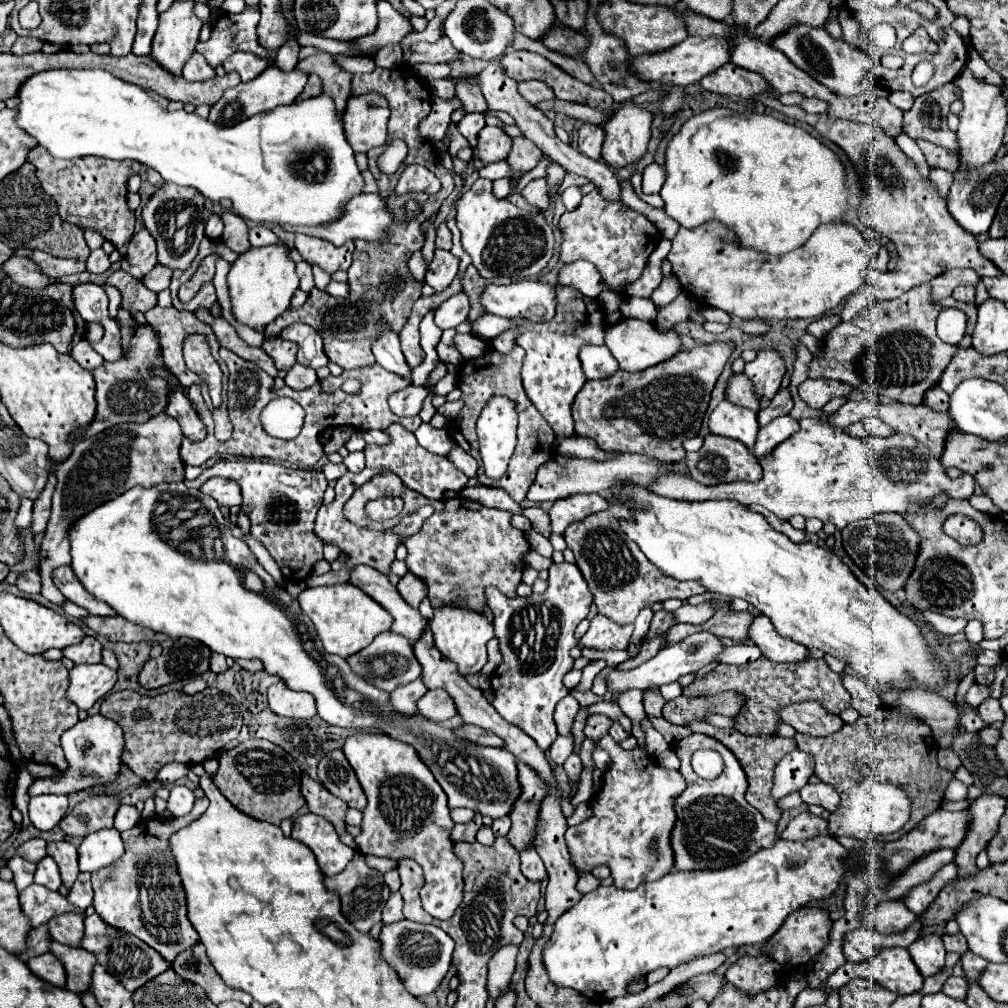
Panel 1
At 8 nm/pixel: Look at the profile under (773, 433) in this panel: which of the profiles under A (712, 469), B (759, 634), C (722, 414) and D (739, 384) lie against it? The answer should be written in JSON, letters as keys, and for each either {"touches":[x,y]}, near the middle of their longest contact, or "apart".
{"A":{"touches":[756,457]},"B":"apart","C":{"touches":[755,439]},"D":"apart"}

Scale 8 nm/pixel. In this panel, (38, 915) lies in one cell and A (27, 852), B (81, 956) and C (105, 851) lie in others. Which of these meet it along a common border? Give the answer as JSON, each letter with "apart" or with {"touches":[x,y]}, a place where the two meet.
{"A":"apart","B":"apart","C":"apart"}

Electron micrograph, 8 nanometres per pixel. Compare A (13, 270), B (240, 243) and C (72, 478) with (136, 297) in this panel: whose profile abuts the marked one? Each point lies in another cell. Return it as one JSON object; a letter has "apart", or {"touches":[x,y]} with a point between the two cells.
{"A":"apart","B":"apart","C":"apart"}

